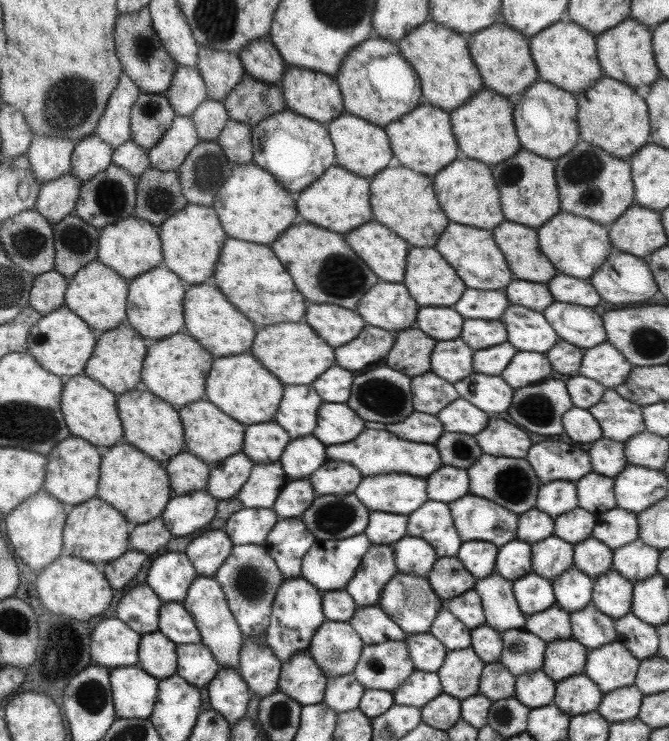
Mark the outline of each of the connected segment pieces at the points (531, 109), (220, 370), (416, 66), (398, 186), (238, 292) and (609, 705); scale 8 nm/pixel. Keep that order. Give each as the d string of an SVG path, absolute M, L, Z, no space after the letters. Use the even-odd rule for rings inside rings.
M543 79L530 84L513 100L511 113L520 148L550 161L553 161L551 158L559 158L570 152L579 139L574 95Z
M249 352L213 358L205 378L205 398L244 426L273 421L282 392L281 382Z
M425 21L423 24L411 30L395 45L405 61L411 65L419 79L419 88L429 105L433 105L443 111L451 112L461 106L475 93L482 89L481 76L477 72L475 63L469 57L466 37L457 35L457 32L435 23Z
M391 164L373 175L368 183L372 220L393 231L410 247L435 247L441 232L449 224L449 219L439 207L430 177L401 165Z
M226 238L210 283L215 285L226 300L255 326L303 321L306 302L297 292L296 286L293 286L291 276L279 263L270 246Z
M634 684L615 688L602 693L601 702L597 705L596 711L601 718L610 723L631 720L638 716L642 698L643 695Z

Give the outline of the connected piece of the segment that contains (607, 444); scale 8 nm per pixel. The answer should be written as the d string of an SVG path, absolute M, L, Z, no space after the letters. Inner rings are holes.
M598 438L591 443L587 454L590 458L591 470L601 476L614 478L625 468L624 446L622 442L606 438Z

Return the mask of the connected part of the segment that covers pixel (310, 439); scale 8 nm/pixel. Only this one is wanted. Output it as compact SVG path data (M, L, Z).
M312 434L289 439L278 460L287 480L309 478L326 459L325 447Z

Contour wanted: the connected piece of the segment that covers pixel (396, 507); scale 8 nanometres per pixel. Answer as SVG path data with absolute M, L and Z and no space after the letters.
M405 473L362 477L352 492L369 512L409 515L427 500L425 478Z

